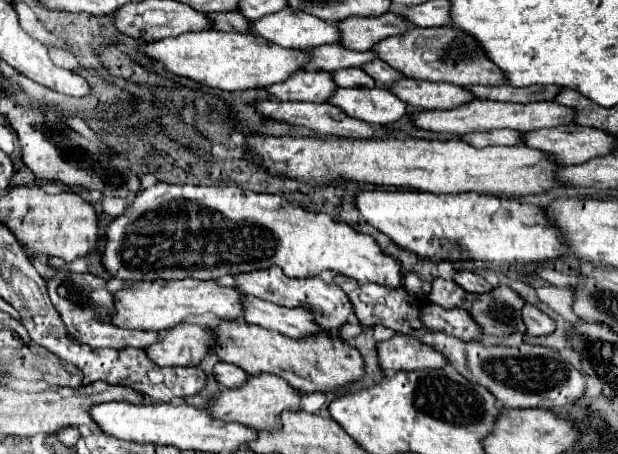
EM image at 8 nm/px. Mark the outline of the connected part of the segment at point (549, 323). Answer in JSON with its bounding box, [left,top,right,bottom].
[523,303,557,337]

